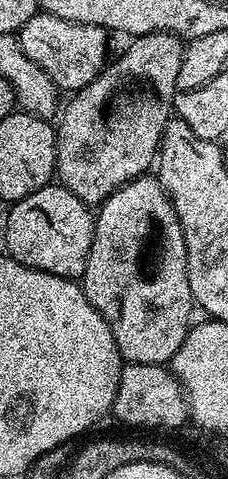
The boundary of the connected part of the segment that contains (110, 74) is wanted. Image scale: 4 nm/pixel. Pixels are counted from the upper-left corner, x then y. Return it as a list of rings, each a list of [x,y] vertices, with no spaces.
[[[153,32],[152,34],[144,34],[143,36],[133,37],[129,41],[130,45],[126,48],[126,53],[113,64],[103,71],[89,84],[80,89],[79,92],[73,93],[69,97],[70,100],[65,101],[64,107],[61,109],[60,117],[62,121],[57,121],[56,135],[58,137],[58,162],[56,165],[56,176],[63,188],[67,188],[72,194],[76,194],[76,198],[80,198],[87,206],[100,206],[107,198],[116,191],[117,188],[124,187],[128,182],[132,182],[138,176],[145,176],[155,167],[158,149],[162,143],[162,135],[166,129],[166,123],[172,118],[172,105],[174,102],[174,87],[176,86],[177,74],[180,73],[184,40],[181,36],[174,35],[173,32]]]

